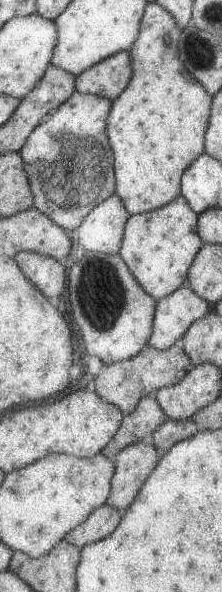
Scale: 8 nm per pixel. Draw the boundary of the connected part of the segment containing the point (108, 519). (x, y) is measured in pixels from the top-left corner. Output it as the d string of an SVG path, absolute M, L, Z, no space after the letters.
M106 503L95 508L86 519L64 535L69 545L81 549L83 546L98 542L113 533L120 522L121 512Z

